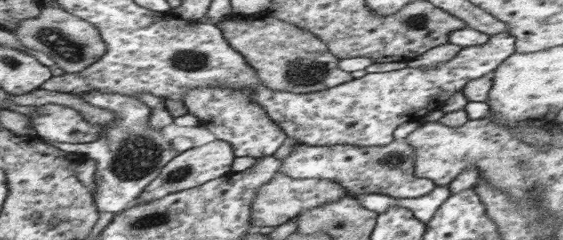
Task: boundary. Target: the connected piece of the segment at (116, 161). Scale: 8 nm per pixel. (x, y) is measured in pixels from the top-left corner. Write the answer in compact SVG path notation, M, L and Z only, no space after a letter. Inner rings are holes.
M85 91L77 96L95 107L117 112L117 119L105 124L101 137L97 139L97 143L105 147L91 147L79 153L97 162L94 175L97 208L104 214L127 211L139 200L141 193L160 176L164 166L172 161L177 153L171 151L171 142L163 137L161 130L153 129L149 125L151 109L141 99L101 91Z

